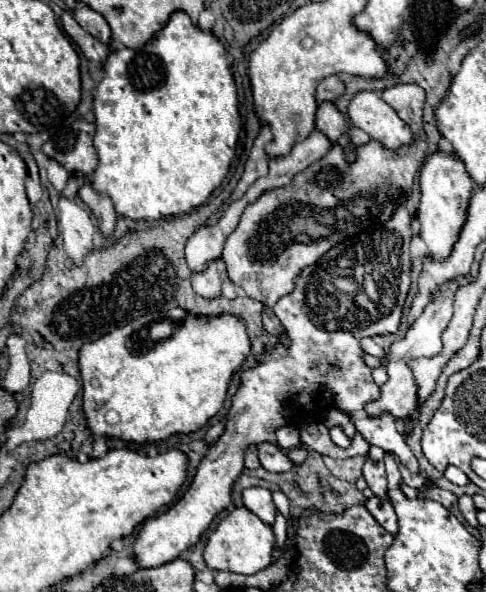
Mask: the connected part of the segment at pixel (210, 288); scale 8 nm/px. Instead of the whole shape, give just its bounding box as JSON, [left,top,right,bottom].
[191,257,225,299]

